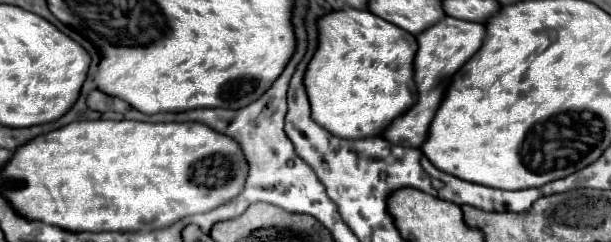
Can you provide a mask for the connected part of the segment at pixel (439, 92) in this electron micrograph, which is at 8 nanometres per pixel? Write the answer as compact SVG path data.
M443 17L439 23L419 33L417 35L419 51L415 55L415 75L413 75L413 81L417 87L417 101L411 109L407 109L403 115L391 121L391 125L387 125L381 137L391 141L393 145L421 147L423 139L427 137L427 127L443 99L447 85L451 83L453 73L457 73L457 69L477 53L477 49L483 43L483 37L485 37L485 27L481 23L453 19L453 17Z

